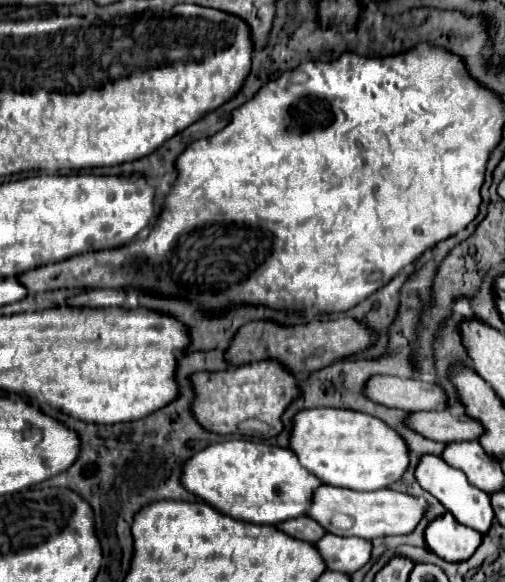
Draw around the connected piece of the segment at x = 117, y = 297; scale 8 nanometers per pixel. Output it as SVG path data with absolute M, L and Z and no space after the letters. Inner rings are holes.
M95 290L85 292L81 296L73 296L65 302L65 306L121 306L131 292L127 290Z

